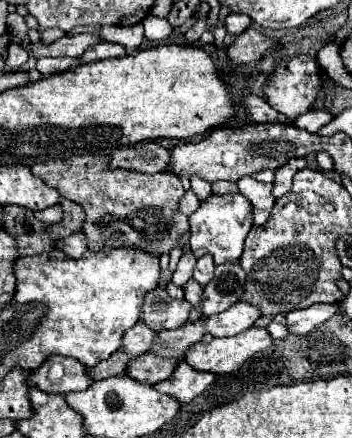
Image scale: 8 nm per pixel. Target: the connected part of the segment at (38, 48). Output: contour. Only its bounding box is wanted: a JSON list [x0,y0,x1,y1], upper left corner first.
[30,33,102,57]

